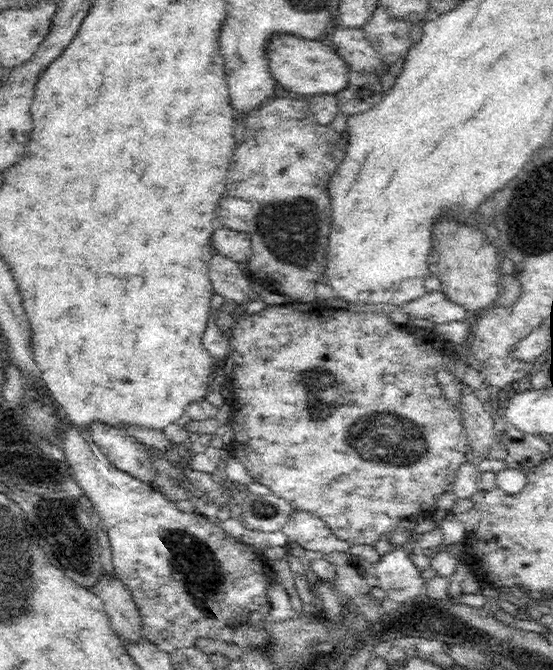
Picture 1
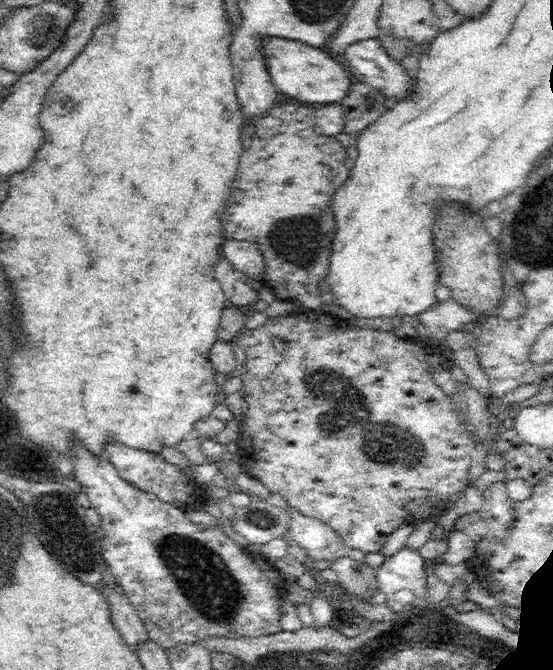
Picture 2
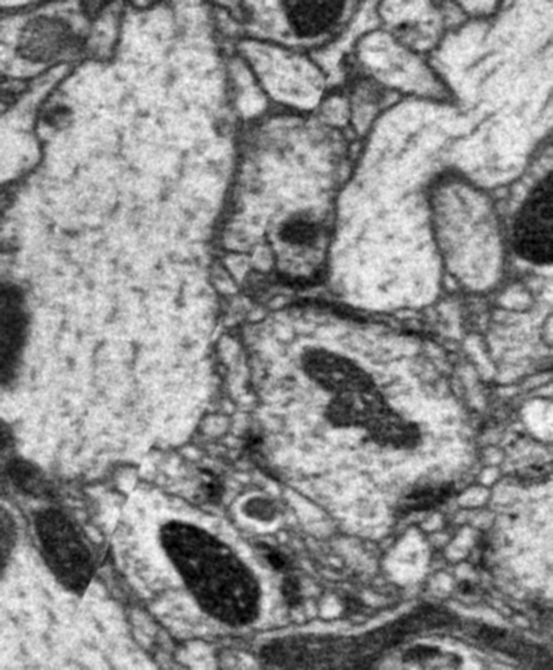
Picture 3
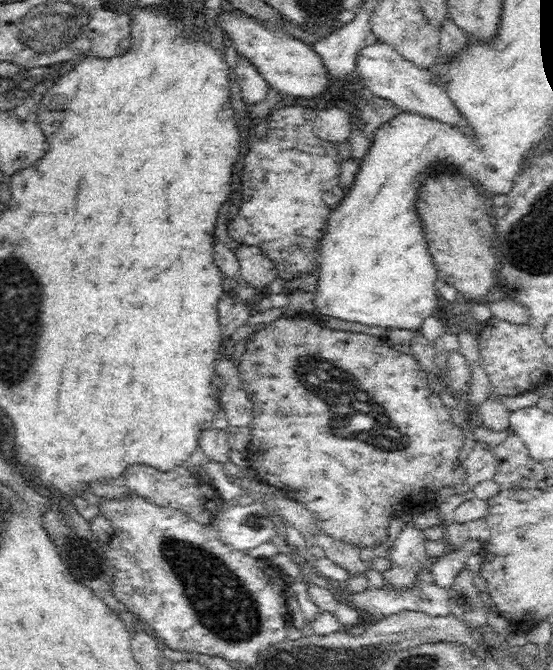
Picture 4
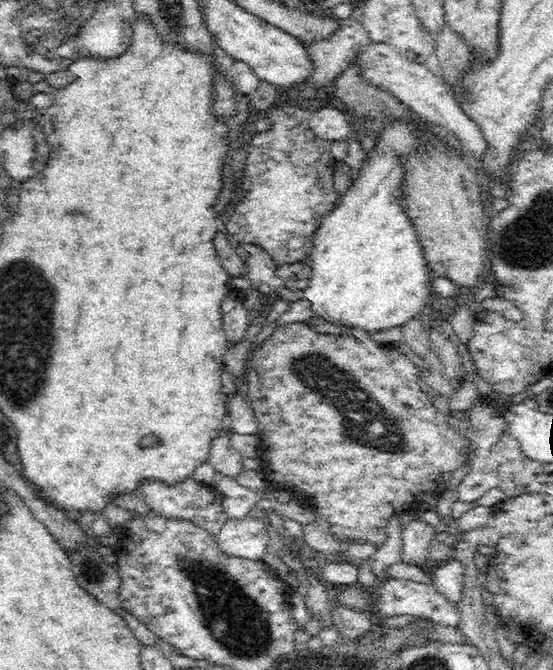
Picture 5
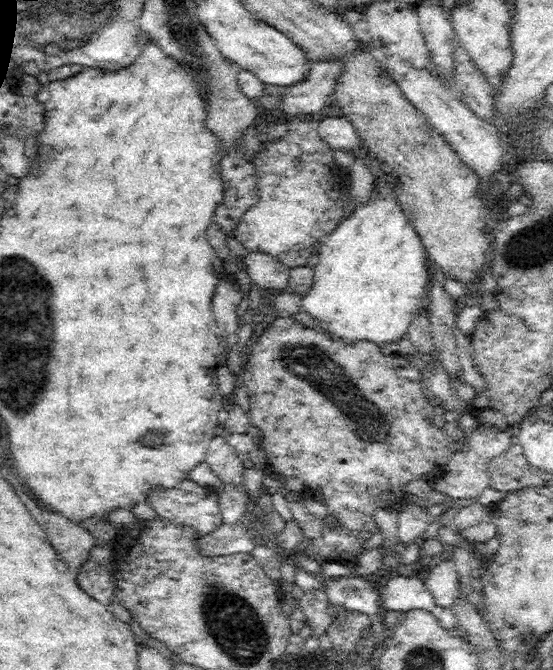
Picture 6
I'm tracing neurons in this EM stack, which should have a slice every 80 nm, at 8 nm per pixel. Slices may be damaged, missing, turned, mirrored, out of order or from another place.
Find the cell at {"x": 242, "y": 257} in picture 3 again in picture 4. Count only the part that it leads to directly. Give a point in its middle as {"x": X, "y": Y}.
{"x": 257, "y": 269}

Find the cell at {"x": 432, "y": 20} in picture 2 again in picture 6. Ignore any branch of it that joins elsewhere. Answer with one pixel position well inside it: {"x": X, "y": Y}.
{"x": 394, "y": 27}

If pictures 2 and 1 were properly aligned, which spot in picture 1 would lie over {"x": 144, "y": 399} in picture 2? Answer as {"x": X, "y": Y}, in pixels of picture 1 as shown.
{"x": 138, "y": 390}

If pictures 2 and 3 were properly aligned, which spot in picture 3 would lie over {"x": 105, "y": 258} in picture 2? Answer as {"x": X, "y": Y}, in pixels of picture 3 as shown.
{"x": 100, "y": 269}

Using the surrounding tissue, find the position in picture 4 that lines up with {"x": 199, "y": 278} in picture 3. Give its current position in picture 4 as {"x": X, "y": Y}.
{"x": 204, "y": 267}

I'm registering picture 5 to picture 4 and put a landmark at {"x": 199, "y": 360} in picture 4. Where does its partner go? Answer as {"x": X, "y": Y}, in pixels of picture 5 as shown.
{"x": 205, "y": 365}

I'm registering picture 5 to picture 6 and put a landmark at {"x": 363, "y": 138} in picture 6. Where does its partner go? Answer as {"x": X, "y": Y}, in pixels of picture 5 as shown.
{"x": 357, "y": 133}

